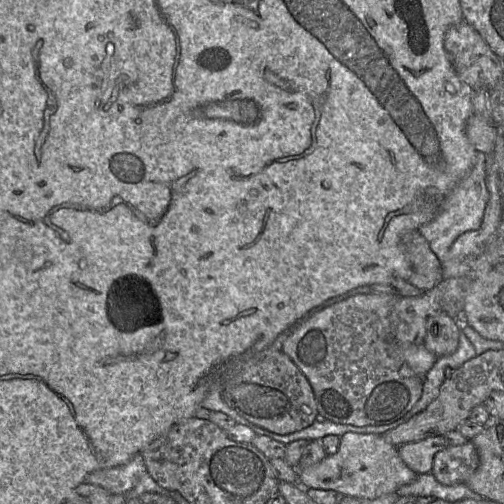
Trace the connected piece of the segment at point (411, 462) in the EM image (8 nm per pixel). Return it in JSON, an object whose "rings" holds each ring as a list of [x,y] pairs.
{"rings":[[[435,436],[403,444],[397,449],[403,462],[418,475],[430,473],[435,454],[446,447],[444,436]]]}

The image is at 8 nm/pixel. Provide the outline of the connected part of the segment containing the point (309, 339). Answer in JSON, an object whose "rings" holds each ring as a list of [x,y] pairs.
{"rings":[[[359,294],[315,310],[301,321],[282,345],[285,353],[308,379],[317,402],[318,416],[338,424],[369,426],[390,424],[403,417],[420,399],[423,391],[423,378],[418,376],[401,358],[401,351],[411,344],[422,344],[426,335],[426,318],[407,311],[396,311],[395,302],[399,296],[389,294]]]}

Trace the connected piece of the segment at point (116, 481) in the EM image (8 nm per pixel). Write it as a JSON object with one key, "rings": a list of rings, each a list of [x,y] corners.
{"rings":[[[138,453],[125,465],[90,473],[85,483],[100,486],[110,494],[124,495],[137,485],[146,472],[143,455]]]}

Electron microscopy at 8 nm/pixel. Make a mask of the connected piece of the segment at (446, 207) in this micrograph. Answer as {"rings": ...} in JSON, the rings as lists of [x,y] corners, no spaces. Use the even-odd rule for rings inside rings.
{"rings":[[[476,151],[476,161],[468,175],[447,196],[434,219],[419,227],[421,235],[427,240],[440,263],[448,262],[454,258],[451,246],[460,235],[468,231],[478,230],[482,224],[490,198],[486,183],[487,158],[488,155]]]}

